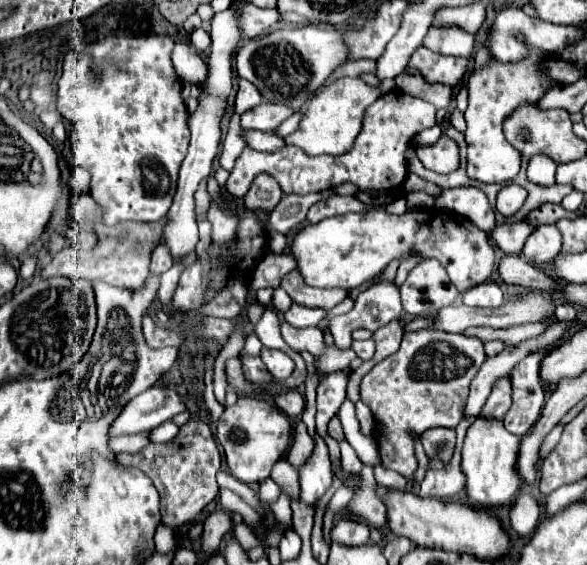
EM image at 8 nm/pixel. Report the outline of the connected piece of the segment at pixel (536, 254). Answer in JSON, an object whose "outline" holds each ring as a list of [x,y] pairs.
{"outline":[[[543,225],[543,229],[535,229],[531,239],[527,239],[523,257],[527,259],[553,259],[561,249],[561,233],[555,225]]]}

